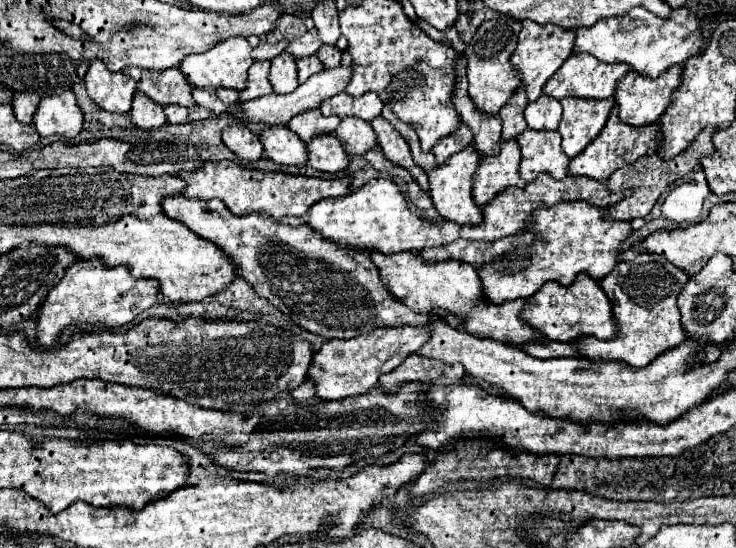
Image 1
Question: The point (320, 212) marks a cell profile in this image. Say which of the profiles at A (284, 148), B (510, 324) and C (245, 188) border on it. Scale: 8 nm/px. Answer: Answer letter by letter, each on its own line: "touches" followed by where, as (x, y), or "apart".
A: apart
B: touches (390, 254)
C: touches (325, 198)

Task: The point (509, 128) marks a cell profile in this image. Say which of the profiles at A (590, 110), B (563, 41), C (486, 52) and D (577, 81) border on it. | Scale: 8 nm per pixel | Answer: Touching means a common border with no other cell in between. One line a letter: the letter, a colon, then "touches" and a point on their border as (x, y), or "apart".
A: apart
B: touches (525, 92)
C: touches (507, 100)
D: apart

